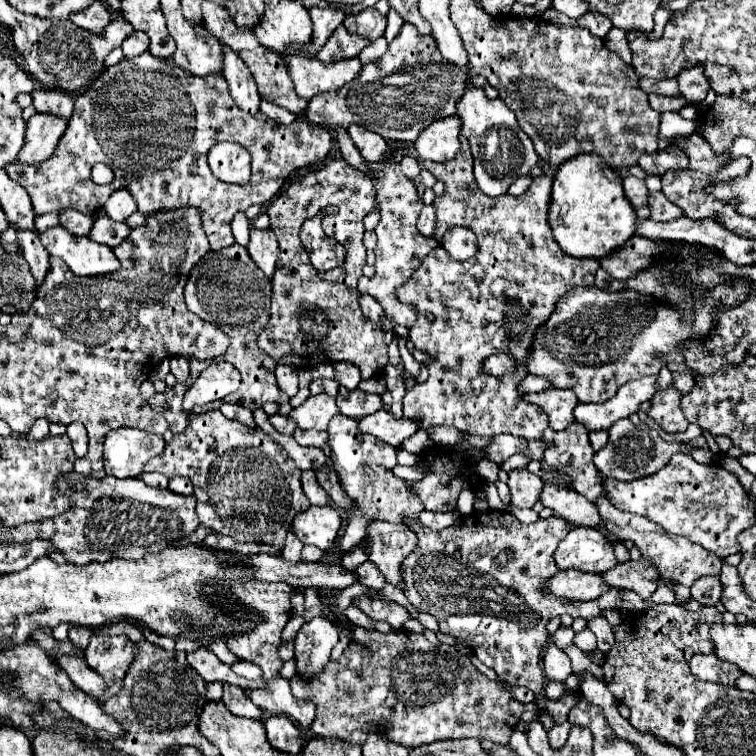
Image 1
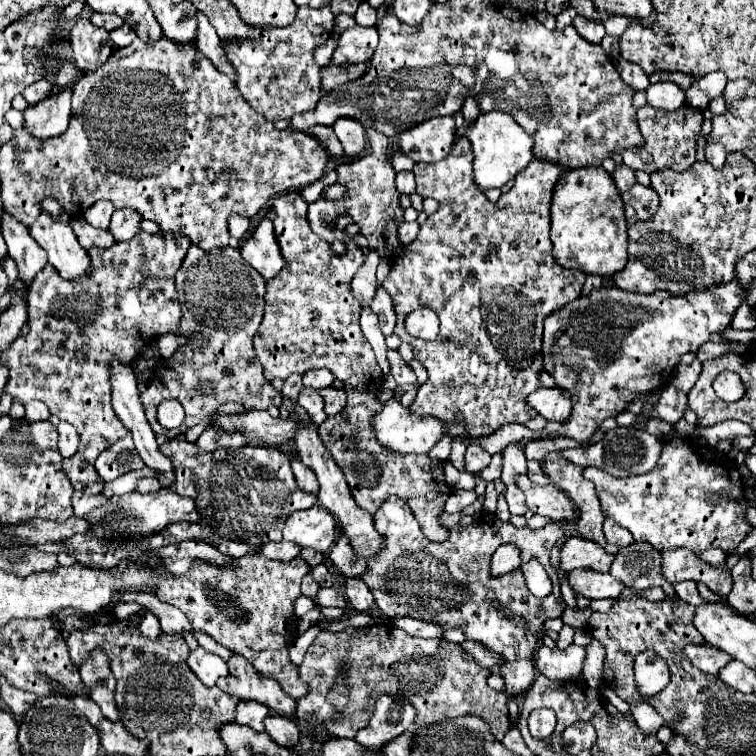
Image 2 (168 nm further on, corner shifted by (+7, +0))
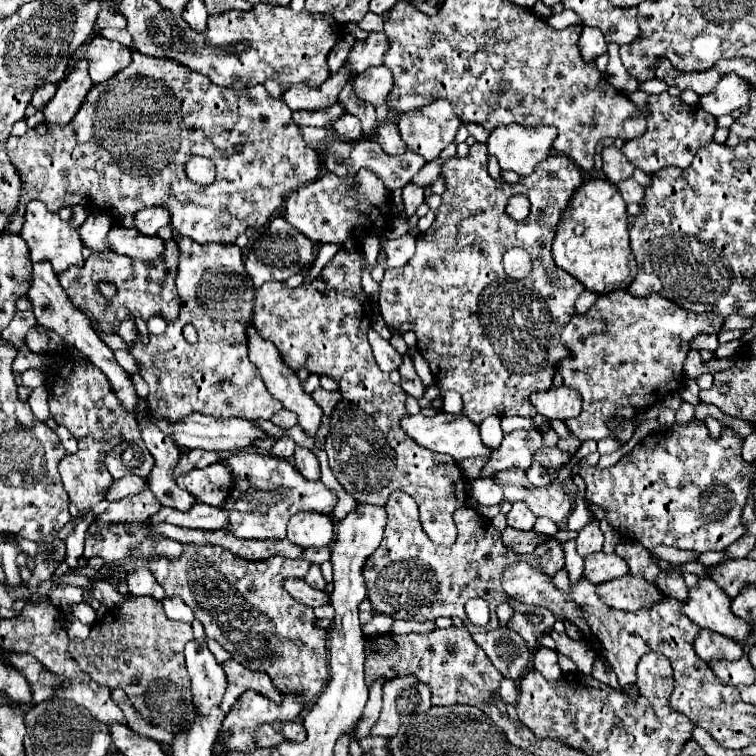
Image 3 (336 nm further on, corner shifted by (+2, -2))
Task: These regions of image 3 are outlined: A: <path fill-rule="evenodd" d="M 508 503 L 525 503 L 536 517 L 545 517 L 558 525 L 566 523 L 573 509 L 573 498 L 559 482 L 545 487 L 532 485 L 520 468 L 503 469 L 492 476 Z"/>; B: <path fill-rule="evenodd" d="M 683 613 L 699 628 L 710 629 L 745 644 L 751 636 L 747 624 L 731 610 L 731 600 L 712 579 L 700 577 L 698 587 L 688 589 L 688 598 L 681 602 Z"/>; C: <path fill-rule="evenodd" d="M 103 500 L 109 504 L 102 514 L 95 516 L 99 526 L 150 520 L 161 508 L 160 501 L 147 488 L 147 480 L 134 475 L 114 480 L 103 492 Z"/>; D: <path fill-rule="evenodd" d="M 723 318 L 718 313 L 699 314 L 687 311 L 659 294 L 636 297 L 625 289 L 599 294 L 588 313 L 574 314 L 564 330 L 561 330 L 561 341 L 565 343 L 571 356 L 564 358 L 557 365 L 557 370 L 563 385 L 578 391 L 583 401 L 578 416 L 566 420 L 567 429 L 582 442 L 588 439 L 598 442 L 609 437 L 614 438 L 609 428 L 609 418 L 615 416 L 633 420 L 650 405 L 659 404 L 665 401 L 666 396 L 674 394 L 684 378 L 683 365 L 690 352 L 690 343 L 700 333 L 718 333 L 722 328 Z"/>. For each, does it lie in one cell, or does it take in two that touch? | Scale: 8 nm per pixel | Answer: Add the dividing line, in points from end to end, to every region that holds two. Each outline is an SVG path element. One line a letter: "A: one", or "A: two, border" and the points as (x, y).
A: one
B: one
C: two, border (146, 487), (140, 492), (109, 502)
D: one

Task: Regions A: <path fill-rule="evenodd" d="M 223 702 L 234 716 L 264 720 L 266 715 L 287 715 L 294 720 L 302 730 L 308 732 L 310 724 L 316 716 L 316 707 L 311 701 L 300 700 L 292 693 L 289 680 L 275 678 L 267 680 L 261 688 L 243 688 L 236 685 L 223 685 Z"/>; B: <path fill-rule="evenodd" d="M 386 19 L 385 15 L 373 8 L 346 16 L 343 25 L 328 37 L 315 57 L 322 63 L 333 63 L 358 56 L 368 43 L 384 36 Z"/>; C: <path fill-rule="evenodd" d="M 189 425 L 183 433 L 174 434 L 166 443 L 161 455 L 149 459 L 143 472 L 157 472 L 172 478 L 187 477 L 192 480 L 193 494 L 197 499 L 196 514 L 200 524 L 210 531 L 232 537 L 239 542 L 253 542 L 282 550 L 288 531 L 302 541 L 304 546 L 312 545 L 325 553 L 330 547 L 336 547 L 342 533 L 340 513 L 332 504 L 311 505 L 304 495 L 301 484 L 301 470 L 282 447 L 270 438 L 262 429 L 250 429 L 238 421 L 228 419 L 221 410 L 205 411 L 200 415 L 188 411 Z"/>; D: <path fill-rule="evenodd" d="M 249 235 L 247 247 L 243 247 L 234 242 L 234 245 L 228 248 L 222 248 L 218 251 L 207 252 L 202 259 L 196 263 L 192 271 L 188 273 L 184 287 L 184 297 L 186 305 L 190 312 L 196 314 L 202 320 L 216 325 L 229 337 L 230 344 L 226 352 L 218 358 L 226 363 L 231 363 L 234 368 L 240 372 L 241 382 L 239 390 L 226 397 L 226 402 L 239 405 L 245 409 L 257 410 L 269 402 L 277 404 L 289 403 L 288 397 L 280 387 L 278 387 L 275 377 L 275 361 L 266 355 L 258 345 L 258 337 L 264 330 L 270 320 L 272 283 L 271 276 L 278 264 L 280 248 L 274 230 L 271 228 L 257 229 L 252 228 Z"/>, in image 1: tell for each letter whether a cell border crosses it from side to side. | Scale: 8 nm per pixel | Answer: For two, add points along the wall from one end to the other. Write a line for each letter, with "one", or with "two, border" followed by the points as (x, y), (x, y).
A: two, border (243, 688), (243, 693), (266, 714)
B: two, border (343, 23), (351, 34), (356, 34), (367, 43)
C: two, border (311, 506), (302, 510), (291, 521), (291, 529)
D: two, border (247, 247), (246, 250), (251, 260), (269, 277)

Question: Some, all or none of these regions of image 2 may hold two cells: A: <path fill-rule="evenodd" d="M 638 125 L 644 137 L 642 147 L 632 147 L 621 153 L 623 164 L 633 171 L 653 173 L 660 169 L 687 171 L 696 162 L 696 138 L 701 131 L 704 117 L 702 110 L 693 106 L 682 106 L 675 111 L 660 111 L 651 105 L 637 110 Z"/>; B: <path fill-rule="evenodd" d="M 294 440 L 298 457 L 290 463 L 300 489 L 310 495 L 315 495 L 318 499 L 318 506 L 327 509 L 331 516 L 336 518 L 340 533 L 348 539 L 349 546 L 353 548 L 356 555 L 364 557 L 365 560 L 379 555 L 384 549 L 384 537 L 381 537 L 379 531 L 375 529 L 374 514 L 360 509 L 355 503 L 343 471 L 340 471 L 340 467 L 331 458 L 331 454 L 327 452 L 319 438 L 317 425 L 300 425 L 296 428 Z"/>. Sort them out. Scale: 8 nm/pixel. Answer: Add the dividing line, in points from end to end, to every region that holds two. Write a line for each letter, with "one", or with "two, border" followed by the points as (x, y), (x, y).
A: one
B: two, border (298, 457), (315, 476), (319, 485), (316, 496)

